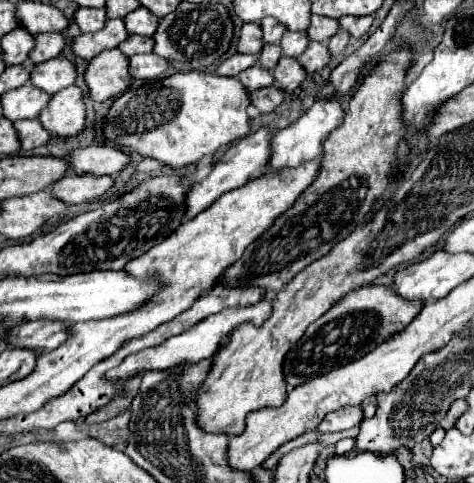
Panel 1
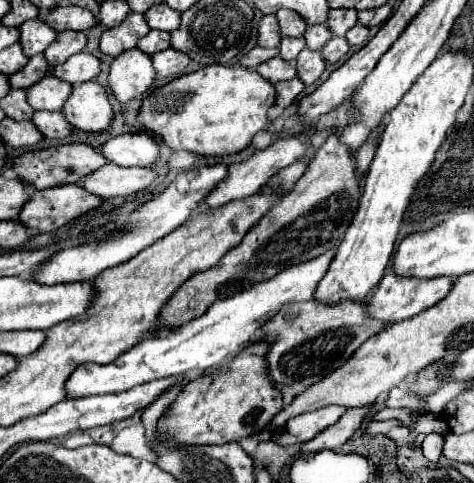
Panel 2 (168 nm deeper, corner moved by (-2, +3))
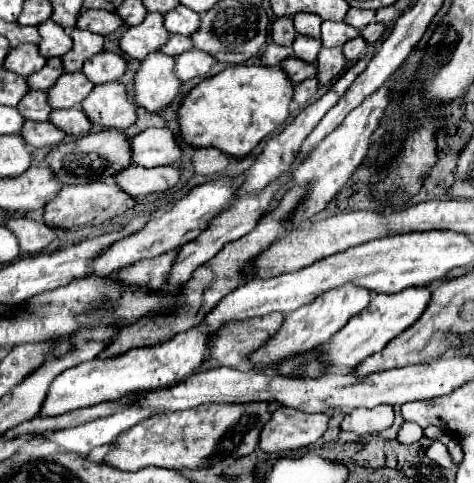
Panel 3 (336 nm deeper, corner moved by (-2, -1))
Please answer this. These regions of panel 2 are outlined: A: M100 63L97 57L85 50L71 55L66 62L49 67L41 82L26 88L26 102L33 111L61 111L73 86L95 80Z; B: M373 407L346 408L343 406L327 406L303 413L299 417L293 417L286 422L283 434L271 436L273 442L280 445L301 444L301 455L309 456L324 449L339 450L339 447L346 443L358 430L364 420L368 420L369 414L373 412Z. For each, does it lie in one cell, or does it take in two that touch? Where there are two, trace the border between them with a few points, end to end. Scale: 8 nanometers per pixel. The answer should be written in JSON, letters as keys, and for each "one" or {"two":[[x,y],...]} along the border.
{"A":{"two":[[47,74],[55,75],[72,86]]},"B":{"two":[[347,408],[335,422],[301,444]]}}

